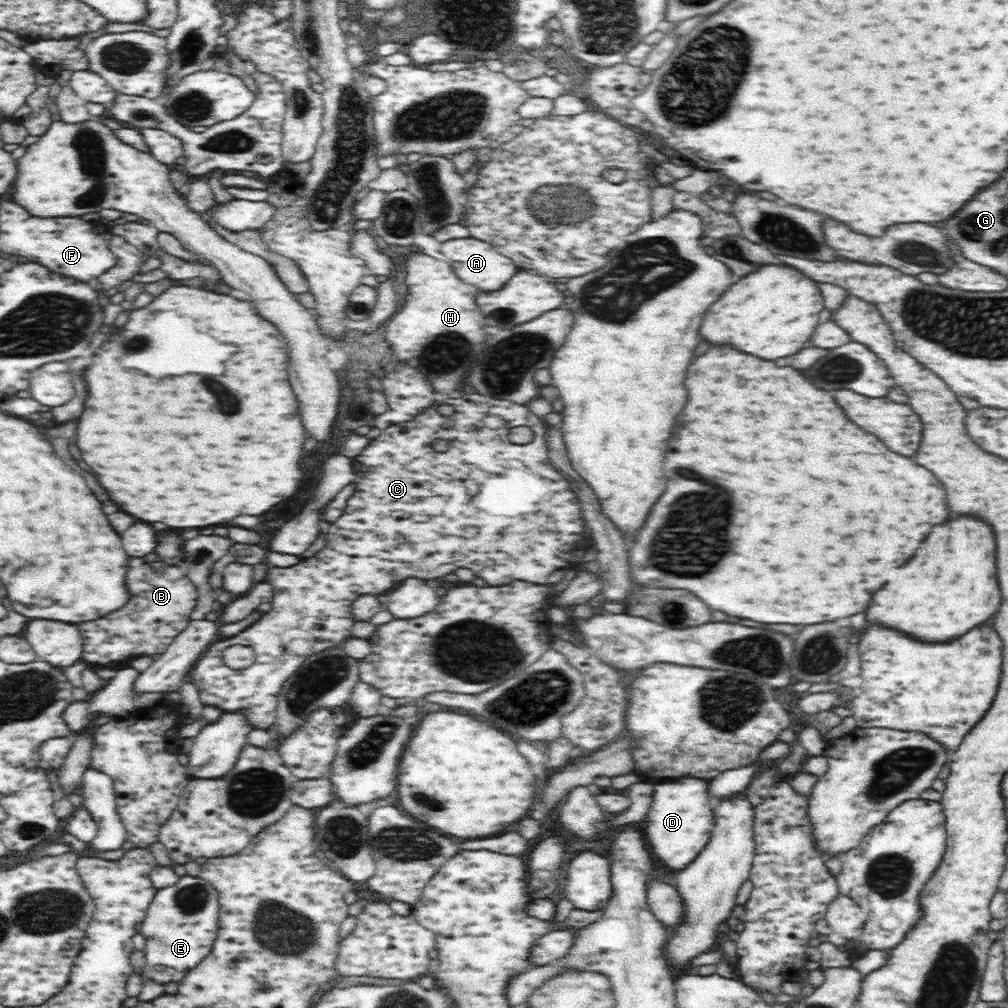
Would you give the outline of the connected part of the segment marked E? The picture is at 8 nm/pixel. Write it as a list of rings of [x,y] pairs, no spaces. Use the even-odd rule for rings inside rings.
[[[185,875],[174,886],[157,889],[140,928],[146,939],[140,976],[156,984],[179,983],[208,956],[216,938],[218,909],[217,892],[202,878]]]

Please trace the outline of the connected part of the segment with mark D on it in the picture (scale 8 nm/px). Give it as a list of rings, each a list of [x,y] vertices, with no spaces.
[[[680,780],[676,784],[658,784],[654,790],[654,802],[646,815],[643,838],[650,852],[670,872],[680,872],[704,850],[712,836],[715,825],[713,807],[715,803],[706,792],[702,780]]]

